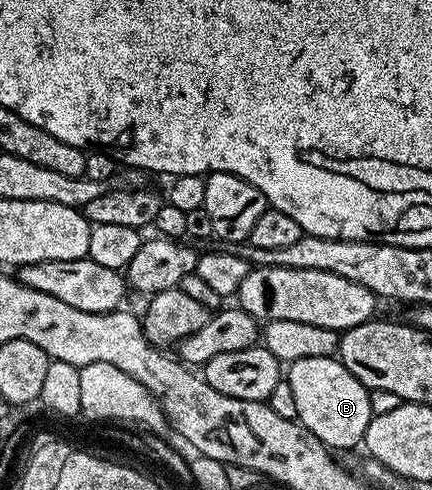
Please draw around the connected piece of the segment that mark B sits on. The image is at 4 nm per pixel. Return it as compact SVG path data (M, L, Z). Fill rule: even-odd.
M305 357L290 364L285 371L285 382L293 389L293 402L297 404L297 420L313 433L328 449L359 447L365 429L371 420L371 392L345 365L335 357Z

